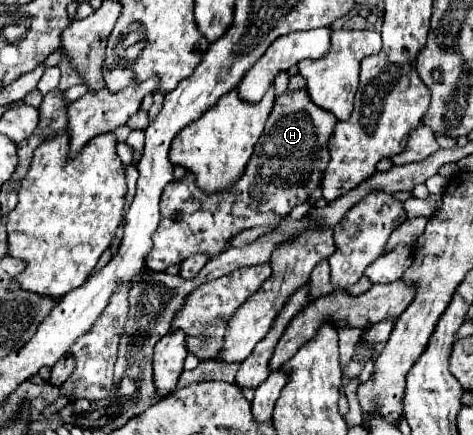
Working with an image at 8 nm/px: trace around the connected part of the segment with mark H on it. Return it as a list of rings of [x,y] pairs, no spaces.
[[[299,89],[295,93],[283,93],[275,99],[273,111],[265,123],[265,131],[259,137],[259,143],[255,145],[255,151],[251,155],[251,161],[245,169],[245,175],[227,191],[205,195],[195,185],[195,179],[191,173],[187,173],[179,181],[171,181],[161,195],[161,223],[157,231],[153,233],[153,249],[145,257],[145,267],[149,271],[165,271],[169,265],[179,265],[183,259],[203,253],[207,257],[215,257],[221,251],[225,251],[225,245],[241,231],[251,227],[277,227],[283,217],[287,217],[295,205],[301,205],[309,199],[309,195],[321,185],[323,171],[329,163],[329,151],[327,141],[333,133],[337,119],[329,111],[323,111],[311,103],[305,89]]]

